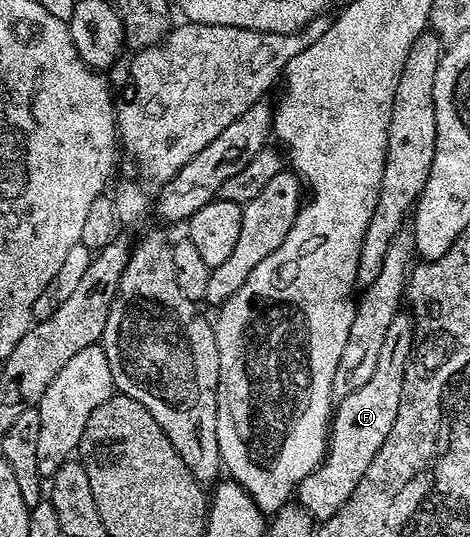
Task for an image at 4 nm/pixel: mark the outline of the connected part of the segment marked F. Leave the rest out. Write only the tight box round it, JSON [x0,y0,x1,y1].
[296,313,416,520]

